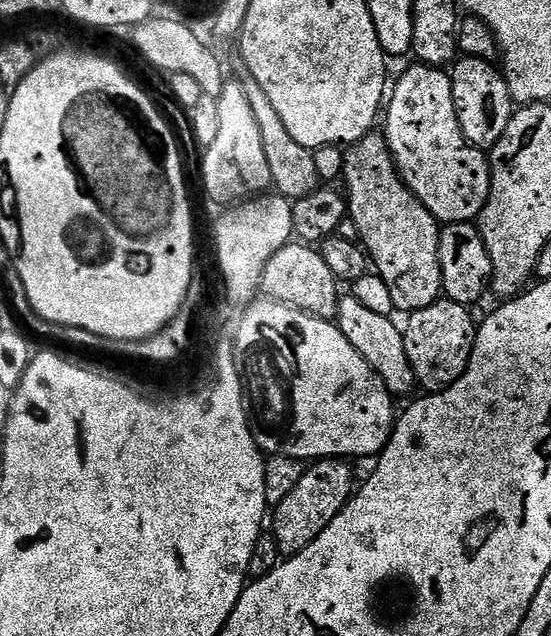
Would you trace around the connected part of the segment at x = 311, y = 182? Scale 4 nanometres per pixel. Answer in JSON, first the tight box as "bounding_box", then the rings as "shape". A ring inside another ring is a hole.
{"bounding_box":[239,74,321,201],"shape":[[[245,74],[239,80],[240,88],[246,93],[246,101],[250,101],[250,109],[254,109],[254,121],[258,121],[258,133],[261,134],[262,150],[266,153],[266,165],[270,165],[270,177],[275,194],[281,199],[295,201],[307,199],[321,186],[318,171],[314,169],[314,157],[309,148],[298,145],[282,125],[282,119],[278,113],[274,113],[274,105],[270,105],[270,99],[266,93],[262,93],[262,87],[254,77]]]}

